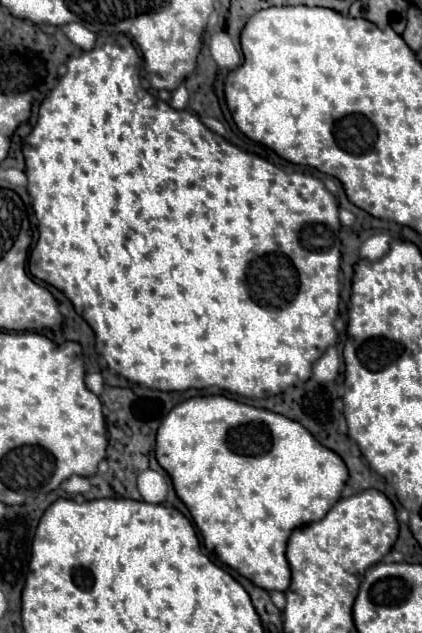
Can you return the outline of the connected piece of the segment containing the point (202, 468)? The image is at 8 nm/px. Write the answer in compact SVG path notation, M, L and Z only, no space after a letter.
M201 396L201 398L191 398L187 402L177 404L165 416L165 420L161 422L161 426L157 430L155 458L157 458L159 466L171 476L171 482L173 482L173 488L175 488L175 494L179 496L179 500L191 512L193 522L197 524L197 528L199 528L199 532L203 536L203 544L205 544L207 552L217 556L217 560L221 560L225 566L237 570L241 576L245 576L255 586L259 586L259 588L263 588L267 592L273 592L273 590L285 592L289 588L291 570L289 570L289 564L287 564L287 558L285 558L285 546L287 546L289 534L295 528L303 526L303 524L311 524L315 520L321 520L329 512L329 508L339 500L341 490L343 490L345 480L347 480L347 466L343 464L343 460L335 452L331 452L325 446L321 446L299 422L293 422L293 420L281 416L281 414L273 414L269 410L261 410L261 408L239 404L239 402L229 400L225 396Z

